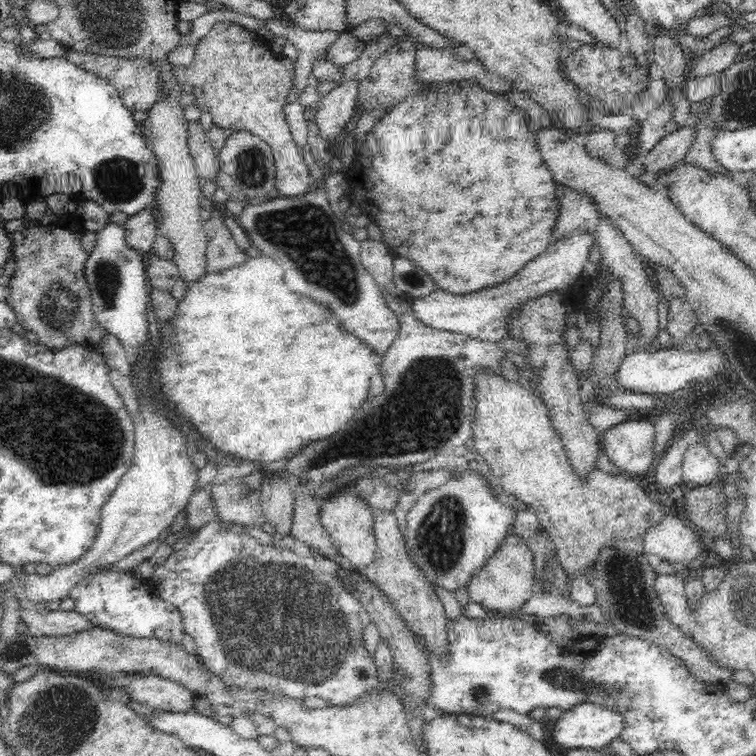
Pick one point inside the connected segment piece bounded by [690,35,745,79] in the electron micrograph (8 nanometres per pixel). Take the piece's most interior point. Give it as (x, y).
(720, 58)

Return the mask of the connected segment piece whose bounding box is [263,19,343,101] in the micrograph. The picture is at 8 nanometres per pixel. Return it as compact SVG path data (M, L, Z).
M266 19L263 23L272 36L287 38L287 42L297 49L295 72L298 101L300 94L308 87L309 76L313 74L313 66L322 55L322 50L330 49L343 34L334 30L306 30L296 24L277 19Z

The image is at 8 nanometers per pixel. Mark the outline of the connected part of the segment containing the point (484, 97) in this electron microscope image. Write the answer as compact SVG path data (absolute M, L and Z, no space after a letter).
M453 81L440 83L438 88L429 89L426 93L415 93L392 107L380 119L380 122L366 133L361 146L357 145L357 155L353 165L344 173L347 189L350 189L350 199L370 216L383 232L384 244L394 255L406 257L420 265L428 275L434 278L438 290L454 295L465 295L481 288L500 284L514 276L529 260L535 259L553 242L552 229L558 213L559 201L556 198L556 181L552 171L542 160L539 150L536 150L534 131L530 128L530 117L522 109L510 104L507 98L494 92L484 91L476 81Z

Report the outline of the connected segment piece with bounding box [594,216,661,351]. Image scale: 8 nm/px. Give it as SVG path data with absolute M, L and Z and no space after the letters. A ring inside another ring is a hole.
M599 218L598 224L596 224L596 234L598 245L596 258L603 261L611 274L617 276L621 280L623 288L623 306L628 309L630 316L634 317L639 322L640 330L638 335L639 349L648 351L650 349L660 349L658 344L655 344L656 336L660 332L659 328L659 303L658 292L656 288L652 286L652 282L648 279L648 274L644 270L644 264L642 264L642 258L633 250L632 245L624 238L619 230L611 223L609 218Z

